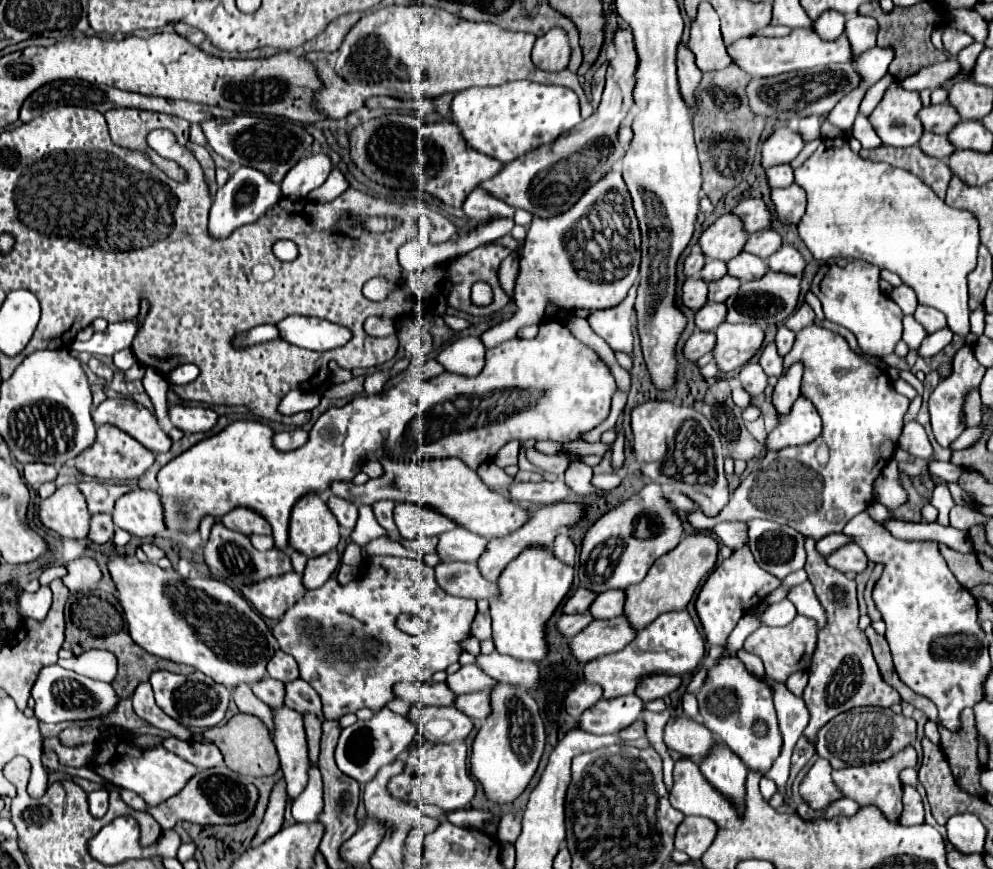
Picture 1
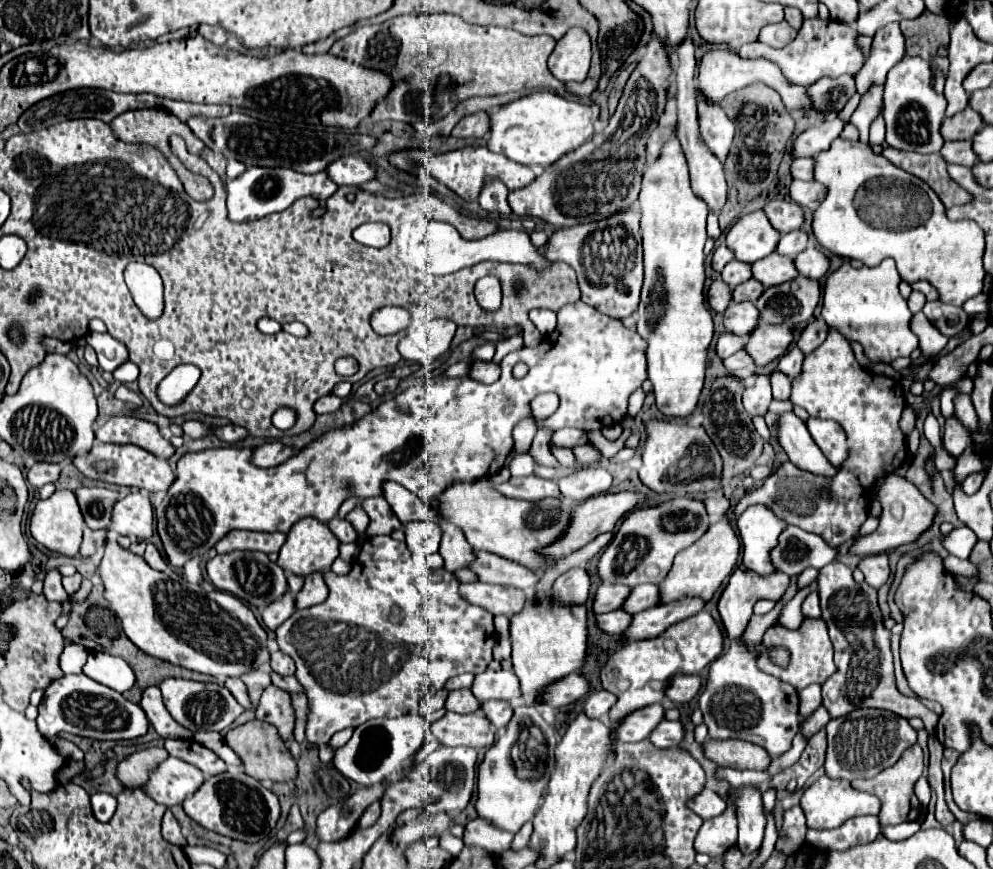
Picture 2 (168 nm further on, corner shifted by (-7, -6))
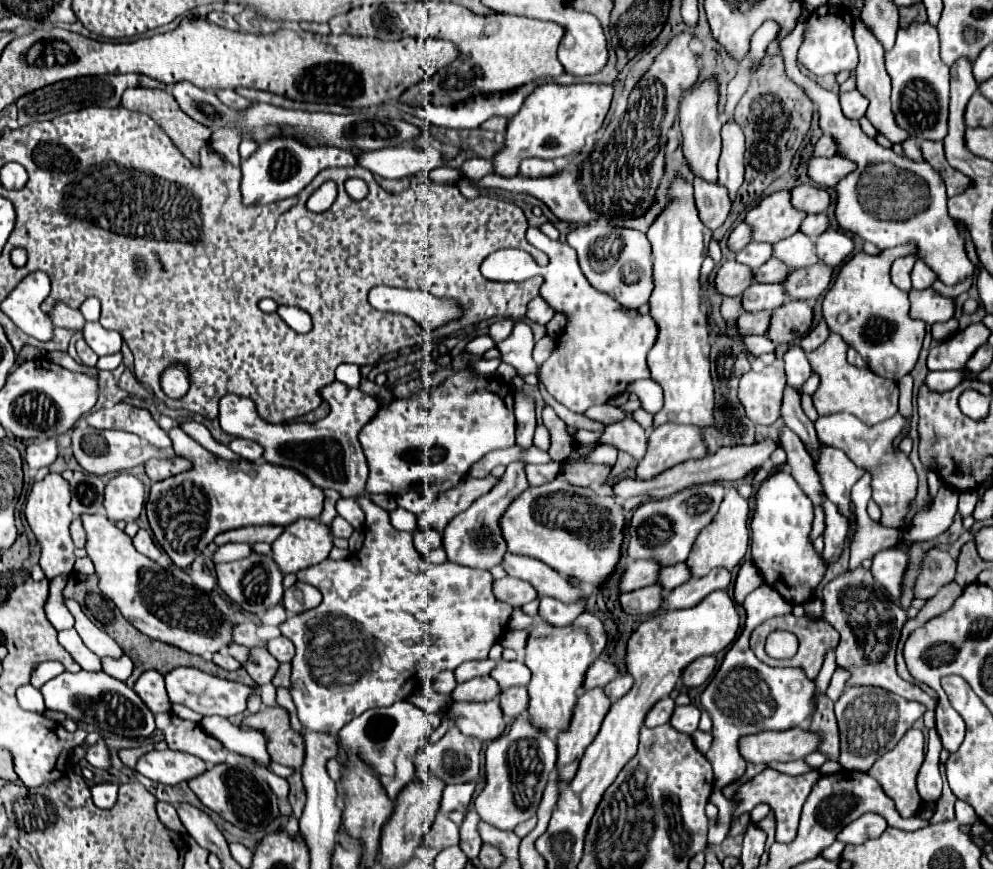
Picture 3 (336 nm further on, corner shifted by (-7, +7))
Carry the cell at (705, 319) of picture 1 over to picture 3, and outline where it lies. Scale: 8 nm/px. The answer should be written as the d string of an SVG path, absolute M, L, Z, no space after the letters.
M753 284L743 292L743 308L747 312L775 310L787 300L789 296L781 284Z

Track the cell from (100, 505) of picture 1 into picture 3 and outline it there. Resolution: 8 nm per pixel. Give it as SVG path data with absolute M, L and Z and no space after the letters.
M65 470L61 476L71 486L71 510L73 514L103 514L103 480L95 474L81 470Z

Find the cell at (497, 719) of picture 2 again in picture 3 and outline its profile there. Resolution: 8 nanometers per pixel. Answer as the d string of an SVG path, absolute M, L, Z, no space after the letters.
M509 688L509 690L503 690L503 694L499 696L499 702L501 702L501 710L507 718L517 718L521 712L527 710L527 688Z

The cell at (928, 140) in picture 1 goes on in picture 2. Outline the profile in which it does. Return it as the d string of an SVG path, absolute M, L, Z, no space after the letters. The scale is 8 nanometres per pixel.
M945 141L941 147L941 155L947 163L957 163L965 167L973 167L977 161L971 149L971 141Z

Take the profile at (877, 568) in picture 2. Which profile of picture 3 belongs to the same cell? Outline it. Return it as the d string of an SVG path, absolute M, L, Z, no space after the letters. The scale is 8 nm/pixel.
M899 548L883 550L873 558L873 566L871 566L873 578L897 600L901 598L901 584L907 564L909 564L909 554Z

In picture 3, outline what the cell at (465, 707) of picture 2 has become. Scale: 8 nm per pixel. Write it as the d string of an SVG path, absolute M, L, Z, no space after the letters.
M481 676L465 682L463 686L457 686L451 694L453 700L471 700L471 702L483 702L483 700L493 700L501 694L499 684L491 676Z

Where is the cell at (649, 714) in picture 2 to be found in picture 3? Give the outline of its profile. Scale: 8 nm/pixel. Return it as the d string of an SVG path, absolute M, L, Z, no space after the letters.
M663 698L661 702L657 702L657 704L649 710L649 714L647 714L647 718L645 718L645 726L653 728L653 726L667 724L667 722L671 720L671 716L673 716L673 708L675 708L675 702L673 702L671 698Z

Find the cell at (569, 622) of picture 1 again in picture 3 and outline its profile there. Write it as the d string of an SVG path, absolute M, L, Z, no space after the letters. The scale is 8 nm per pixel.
M653 584L647 588L625 592L619 600L623 610L629 614L653 614L663 606L663 586Z

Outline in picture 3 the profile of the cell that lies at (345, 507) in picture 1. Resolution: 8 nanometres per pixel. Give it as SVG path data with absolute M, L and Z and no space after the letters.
M339 516L333 520L333 536L337 536L337 538L349 538L351 532L353 532L353 526L349 526L347 520L343 520Z

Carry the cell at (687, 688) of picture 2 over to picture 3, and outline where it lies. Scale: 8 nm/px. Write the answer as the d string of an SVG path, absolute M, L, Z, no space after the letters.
M701 656L695 662L691 662L685 670L683 670L683 684L693 688L693 686L701 686L713 672L717 666L717 656Z

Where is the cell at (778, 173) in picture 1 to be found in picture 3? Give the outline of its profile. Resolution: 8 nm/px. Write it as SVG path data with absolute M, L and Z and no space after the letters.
M823 134L815 146L815 156L835 156L837 154L837 142L833 138L829 138L827 134Z

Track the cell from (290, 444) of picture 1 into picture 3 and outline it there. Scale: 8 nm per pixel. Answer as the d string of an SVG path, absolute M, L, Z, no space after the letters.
M233 438L227 446L235 454L243 456L245 460L259 460L263 456L263 448L257 442L251 442L251 440L245 440L245 438Z

